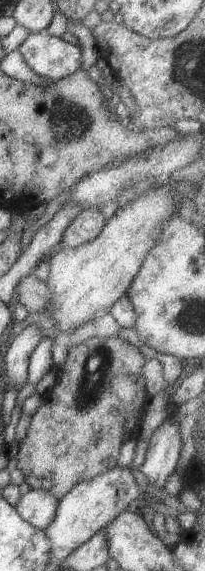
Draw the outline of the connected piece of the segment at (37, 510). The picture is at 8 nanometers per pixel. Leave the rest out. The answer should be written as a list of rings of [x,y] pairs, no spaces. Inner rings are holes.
[[[31,489],[21,496],[16,507],[17,513],[33,527],[44,530],[55,519],[59,500],[51,491]]]

